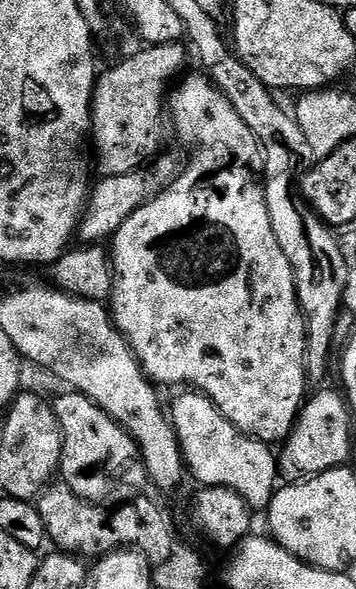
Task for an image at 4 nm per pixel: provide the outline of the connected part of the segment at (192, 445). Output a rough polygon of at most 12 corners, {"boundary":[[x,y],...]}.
{"boundary":[[199,390],[170,421],[187,473],[267,511],[273,447],[234,428]]}

